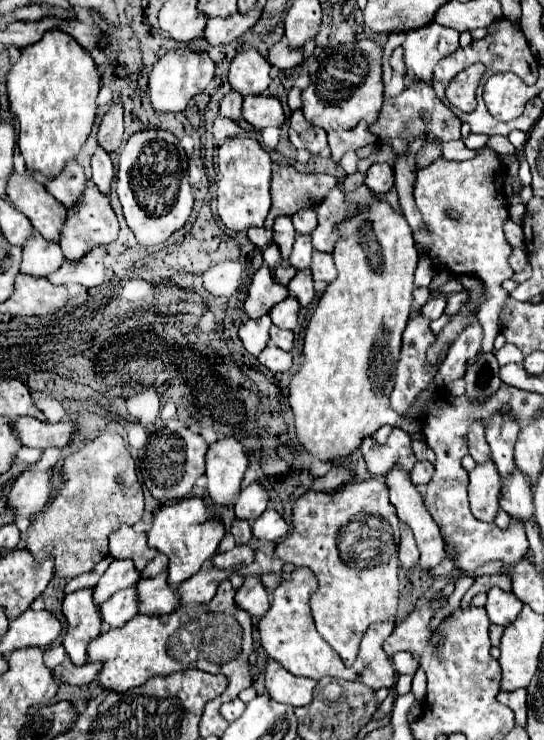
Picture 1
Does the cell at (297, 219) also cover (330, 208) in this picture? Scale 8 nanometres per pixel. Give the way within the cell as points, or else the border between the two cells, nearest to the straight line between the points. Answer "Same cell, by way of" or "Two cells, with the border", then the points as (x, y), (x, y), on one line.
Two cells, with the border (311, 235), (312, 232), (316, 229), (316, 226), (318, 225), (317, 207)

